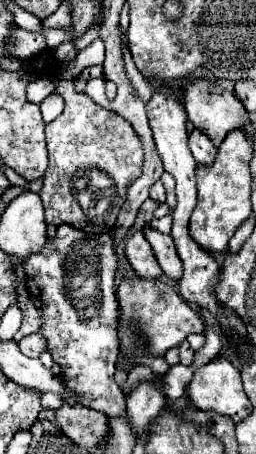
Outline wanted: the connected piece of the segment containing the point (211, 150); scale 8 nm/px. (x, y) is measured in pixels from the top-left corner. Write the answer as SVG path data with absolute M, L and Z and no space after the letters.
M194 129L188 135L188 147L190 147L190 153L194 155L196 163L200 163L200 165L210 165L214 161L214 157L216 157L214 143L198 129Z

